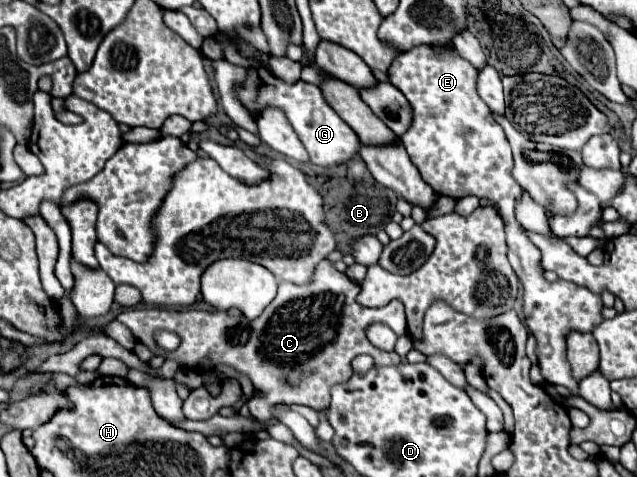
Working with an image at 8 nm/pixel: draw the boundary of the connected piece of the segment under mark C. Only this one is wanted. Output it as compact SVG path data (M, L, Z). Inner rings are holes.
M322 260L308 284L296 286L290 282L280 282L276 298L268 304L268 308L256 318L256 320L246 320L244 314L238 310L204 311L187 307L184 309L166 310L166 308L144 308L144 310L124 310L116 316L118 322L130 328L134 338L148 346L152 354L164 356L166 360L176 360L180 368L194 370L200 368L202 360L210 360L212 366L232 366L236 372L244 374L250 378L256 390L262 390L264 396L272 404L304 404L304 406L314 406L316 410L324 410L330 406L330 390L336 384L342 384L350 378L352 366L350 362L360 356L360 354L370 354L376 366L396 366L402 362L402 358L396 352L384 352L374 348L368 338L366 338L366 328L372 322L382 322L388 324L396 336L406 334L406 318L404 318L404 306L402 302L394 300L382 308L364 308L362 304L356 302L360 288L356 282L352 282L344 272L338 272L330 260ZM158 330L168 330L180 336L180 346L176 350L164 350L156 344L154 334Z

